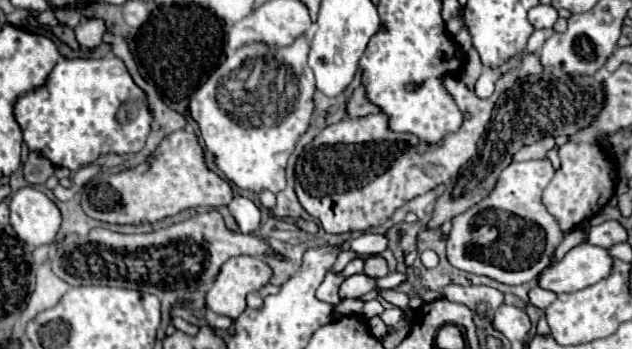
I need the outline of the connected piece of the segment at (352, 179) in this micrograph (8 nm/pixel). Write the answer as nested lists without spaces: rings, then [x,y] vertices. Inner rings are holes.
[[[524,55],[518,69],[514,69],[514,71],[510,71],[498,79],[496,91],[490,99],[478,99],[458,77],[444,75],[442,77],[444,89],[456,101],[458,109],[462,113],[468,113],[470,117],[464,119],[464,123],[460,125],[460,129],[456,133],[446,133],[442,143],[436,143],[436,145],[422,143],[412,133],[392,131],[390,129],[390,117],[386,113],[366,115],[366,117],[344,117],[340,123],[328,125],[312,143],[308,143],[304,147],[304,151],[296,163],[296,195],[302,203],[302,207],[306,209],[308,215],[312,215],[314,219],[318,219],[322,223],[326,233],[332,233],[332,235],[362,233],[362,231],[368,231],[372,227],[386,223],[392,217],[392,213],[396,209],[400,209],[404,203],[408,203],[410,199],[422,195],[426,191],[432,191],[440,183],[450,181],[460,171],[460,167],[476,153],[476,143],[478,143],[482,131],[486,129],[486,123],[490,121],[490,113],[492,113],[492,107],[494,107],[498,95],[504,93],[506,89],[510,89],[510,85],[518,77],[538,73],[538,71],[544,71],[544,67],[538,61],[538,55]]]

